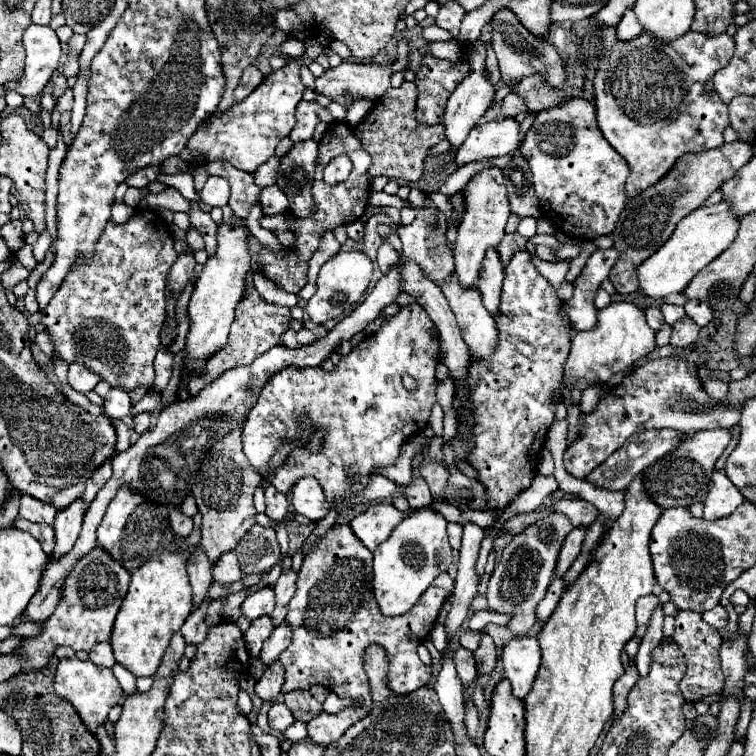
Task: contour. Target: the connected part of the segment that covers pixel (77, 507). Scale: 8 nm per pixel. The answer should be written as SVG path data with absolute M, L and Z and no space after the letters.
M83 496L77 498L75 502L71 502L67 508L59 510L57 518L55 518L55 552L49 556L49 560L53 558L61 558L63 554L67 554L77 536L79 536L79 530L81 530L81 522L83 522L83 516L85 516L85 502L83 502Z

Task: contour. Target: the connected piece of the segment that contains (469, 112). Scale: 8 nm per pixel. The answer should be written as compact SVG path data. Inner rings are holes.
M489 21L482 29L481 35L477 42L471 44L469 48L469 64L471 64L471 74L455 88L455 92L449 96L449 102L447 102L447 110L445 110L445 118L443 118L443 126L445 126L445 136L451 144L449 152L451 156L455 156L457 148L463 144L463 140L467 138L469 130L479 122L479 118L487 112L487 108L491 106L491 100L493 100L493 86L491 82L485 78L485 48L483 44L489 42L492 37L491 21Z

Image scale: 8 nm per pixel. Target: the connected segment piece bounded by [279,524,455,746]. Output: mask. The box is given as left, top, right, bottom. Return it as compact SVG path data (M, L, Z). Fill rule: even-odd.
M337 524L333 526L325 536L321 536L315 546L303 556L303 564L299 570L299 578L297 578L297 590L295 596L289 602L289 614L287 614L287 622L293 630L293 640L289 644L289 648L279 656L279 660L285 666L285 684L283 684L283 692L289 690L309 690L313 684L321 684L327 690L335 692L339 698L361 698L363 700L363 708L343 708L337 714L328 714L321 712L307 724L307 735L311 736L313 742L329 746L331 742L339 740L345 730L349 726L353 726L355 722L359 722L363 716L367 716L367 712L371 710L373 702L371 702L371 690L369 690L369 678L365 674L363 668L363 654L365 648L379 644L381 648L385 648L387 660L389 660L389 672L387 672L387 688L395 694L409 694L415 692L421 686L427 686L433 672L431 666L425 666L419 656L417 656L417 646L421 642L425 642L425 638L429 636L431 628L437 622L439 610L445 602L445 596L453 590L455 582L453 578L443 572L443 576L439 576L439 580L435 580L435 584L431 584L431 588L427 588L427 592L423 592L423 600L419 600L419 604L415 604L415 608L411 608L411 612L407 612L407 616L395 616L395 618L385 618L379 612L379 606L375 604L375 596L371 592L371 552L361 544L361 540L353 534L353 530L347 524Z

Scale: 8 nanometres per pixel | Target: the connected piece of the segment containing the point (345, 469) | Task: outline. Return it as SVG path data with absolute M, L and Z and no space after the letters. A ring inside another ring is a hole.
M417 304L401 306L395 316L387 316L381 324L381 330L365 336L349 356L343 356L333 372L325 372L323 368L283 368L275 376L267 380L263 386L255 406L247 414L245 428L243 428L243 452L253 464L255 470L259 470L263 476L269 472L269 460L275 452L275 448L293 442L299 434L299 418L309 414L315 428L321 428L325 432L325 446L321 452L309 454L305 446L291 452L291 456L271 474L271 484L282 493L288 493L295 483L306 476L313 476L319 480L319 484L325 490L325 496L333 508L339 508L339 522L345 522L349 514L353 512L347 502L343 502L345 496L351 496L359 490L363 490L373 476L375 466L389 466L399 456L401 444L405 438L413 436L419 426L417 422L423 422L423 428L427 426L431 406L435 400L435 366L439 362L439 330L435 328L433 320L427 316L427 312ZM403 374L409 374L417 382L415 392L407 392L401 384Z

